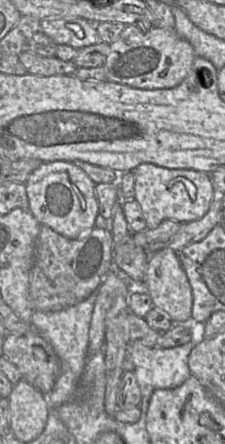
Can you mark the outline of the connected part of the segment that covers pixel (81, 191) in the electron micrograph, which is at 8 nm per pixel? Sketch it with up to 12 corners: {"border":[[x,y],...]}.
{"border":[[72,162],[25,182],[28,211],[69,239],[95,228],[95,183]]}

